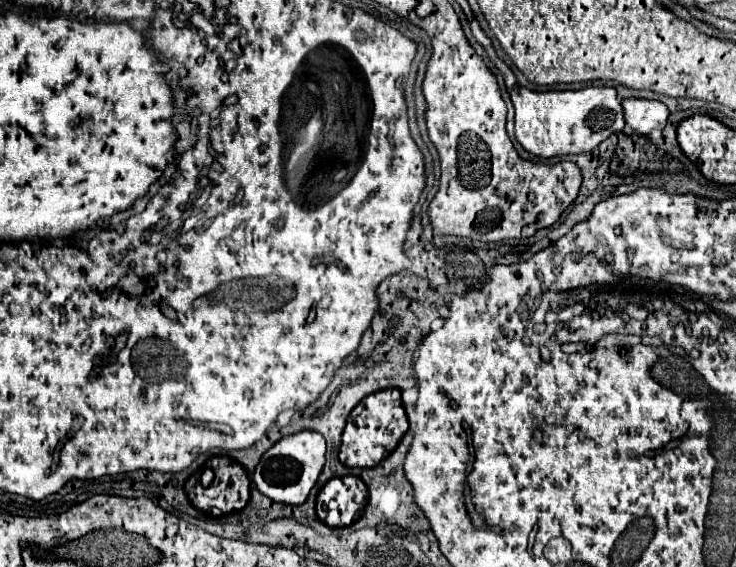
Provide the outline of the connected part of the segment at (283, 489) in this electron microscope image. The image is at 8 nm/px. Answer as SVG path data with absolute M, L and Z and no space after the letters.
M301 431L277 441L269 451L263 453L259 465L253 471L253 483L257 489L277 503L301 505L309 491L315 487L317 477L325 465L325 439L317 431Z

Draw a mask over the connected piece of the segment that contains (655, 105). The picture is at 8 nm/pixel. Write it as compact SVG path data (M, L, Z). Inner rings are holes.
M625 99L623 101L625 123L637 135L649 135L655 129L663 129L669 117L669 109L659 101L647 99Z

